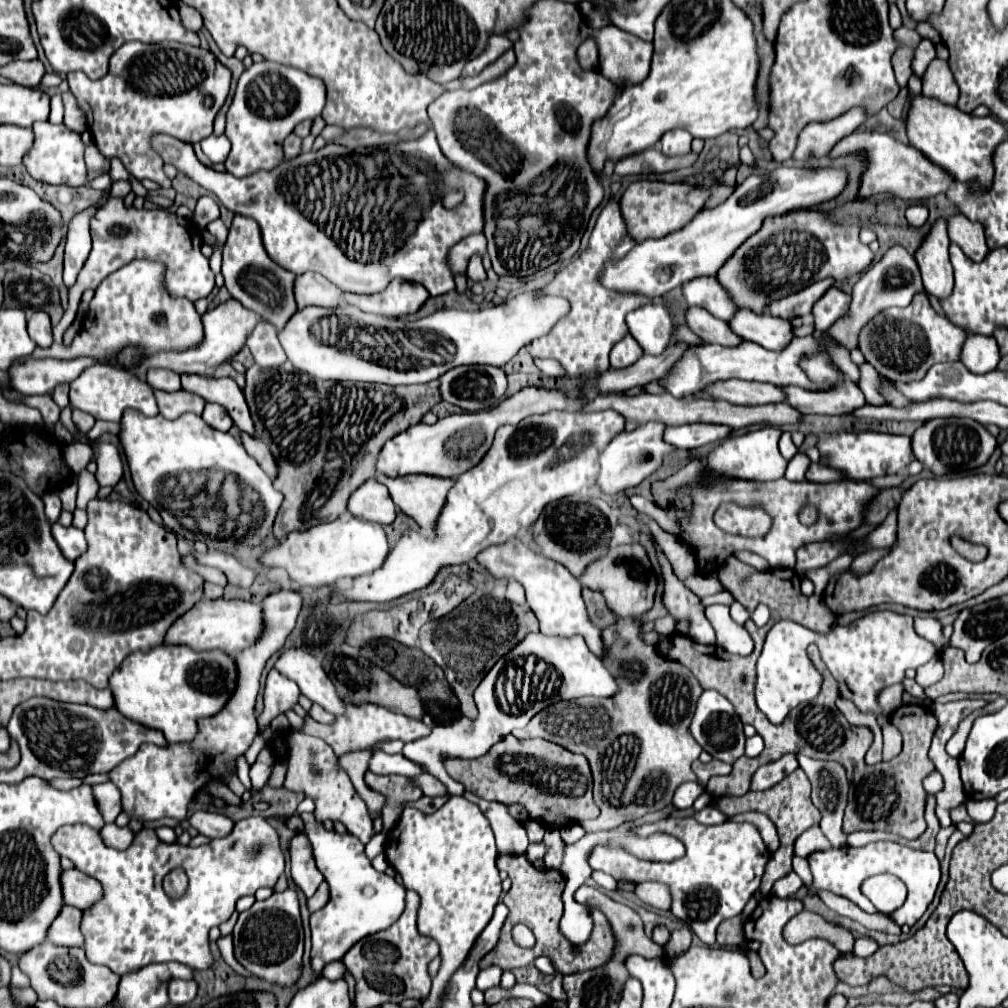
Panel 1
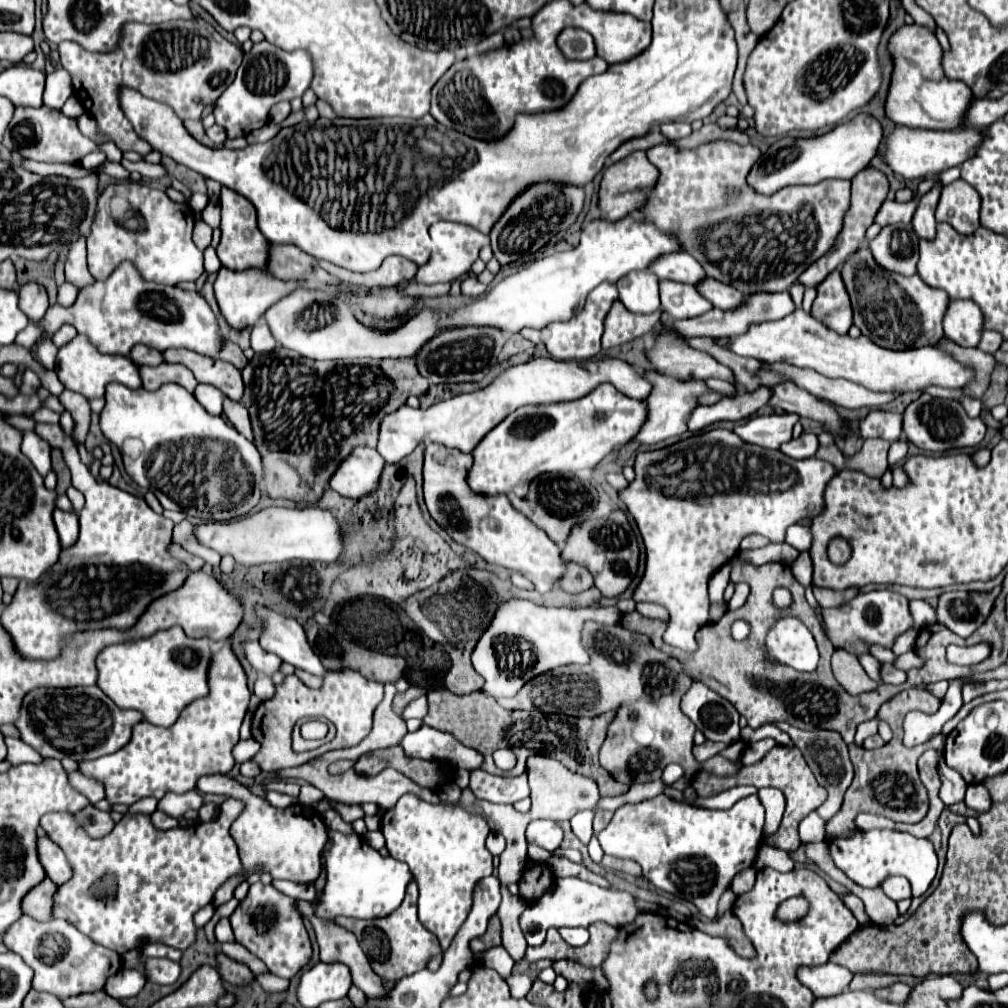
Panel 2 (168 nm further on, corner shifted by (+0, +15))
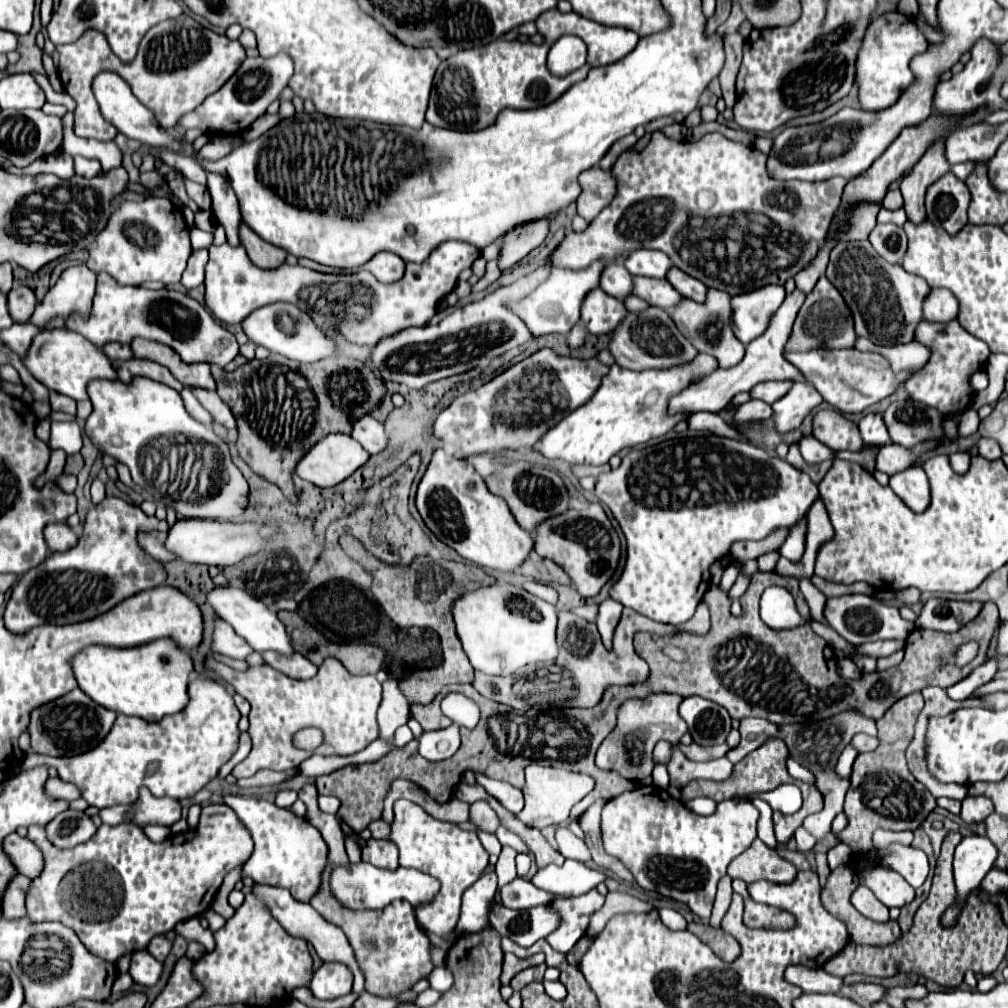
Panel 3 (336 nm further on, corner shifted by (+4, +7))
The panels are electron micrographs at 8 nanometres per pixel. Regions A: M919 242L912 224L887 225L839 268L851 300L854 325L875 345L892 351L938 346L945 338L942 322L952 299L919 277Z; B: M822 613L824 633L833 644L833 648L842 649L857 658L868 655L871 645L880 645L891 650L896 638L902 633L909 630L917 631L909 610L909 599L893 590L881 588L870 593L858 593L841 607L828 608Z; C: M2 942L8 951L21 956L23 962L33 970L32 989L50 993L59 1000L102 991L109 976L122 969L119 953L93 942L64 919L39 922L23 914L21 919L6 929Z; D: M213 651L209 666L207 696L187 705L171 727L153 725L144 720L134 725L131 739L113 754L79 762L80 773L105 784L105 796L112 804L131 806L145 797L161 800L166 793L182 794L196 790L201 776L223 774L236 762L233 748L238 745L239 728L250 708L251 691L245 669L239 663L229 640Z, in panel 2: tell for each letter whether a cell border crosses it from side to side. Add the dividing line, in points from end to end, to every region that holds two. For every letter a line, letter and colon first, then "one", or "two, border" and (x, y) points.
A: two, border (868, 242), (867, 246), (872, 258), (882, 268), (900, 273), (903, 276), (917, 274)
B: one
C: one
D: one

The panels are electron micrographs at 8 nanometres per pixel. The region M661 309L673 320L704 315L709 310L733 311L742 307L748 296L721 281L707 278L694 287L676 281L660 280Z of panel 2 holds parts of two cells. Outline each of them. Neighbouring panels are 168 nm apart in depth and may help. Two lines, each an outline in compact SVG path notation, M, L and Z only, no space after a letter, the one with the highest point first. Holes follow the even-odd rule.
M707 278L706 281L701 281L701 284L695 286L695 288L701 293L702 297L705 297L706 301L710 301L714 308L721 309L721 311L738 309L738 307L745 305L748 300L748 296L738 292L738 289L715 279Z
M660 280L659 288L661 309L673 320L699 317L714 309L714 305L706 301L694 285Z

